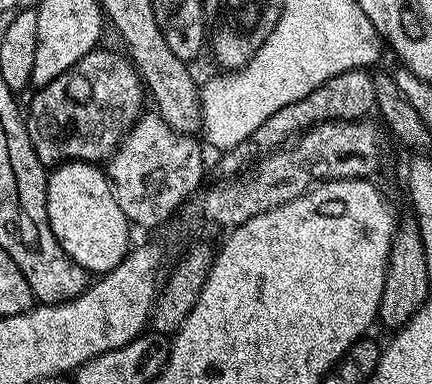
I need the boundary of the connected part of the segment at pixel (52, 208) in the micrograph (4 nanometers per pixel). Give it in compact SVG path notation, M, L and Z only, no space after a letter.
M70 160L48 172L46 210L50 230L62 250L89 274L112 272L130 251L130 221L118 206L112 181L103 167L87 160Z

